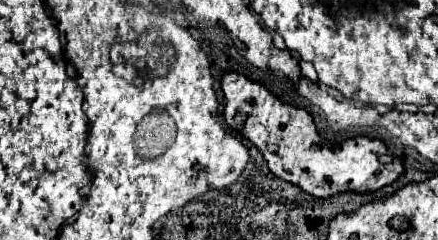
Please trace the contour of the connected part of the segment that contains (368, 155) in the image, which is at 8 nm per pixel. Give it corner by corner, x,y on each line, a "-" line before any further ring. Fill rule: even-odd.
226,72
222,76
222,90
226,96
226,114
230,114
228,124
234,126
234,116
238,112
246,112
240,134
262,152
272,174
300,186
314,198
328,198
340,192
376,192
384,186
390,186
404,174
400,158
396,158
378,138
360,136
356,140
344,140
340,148
322,148
312,116
306,110
280,102
264,86
248,80
242,74

